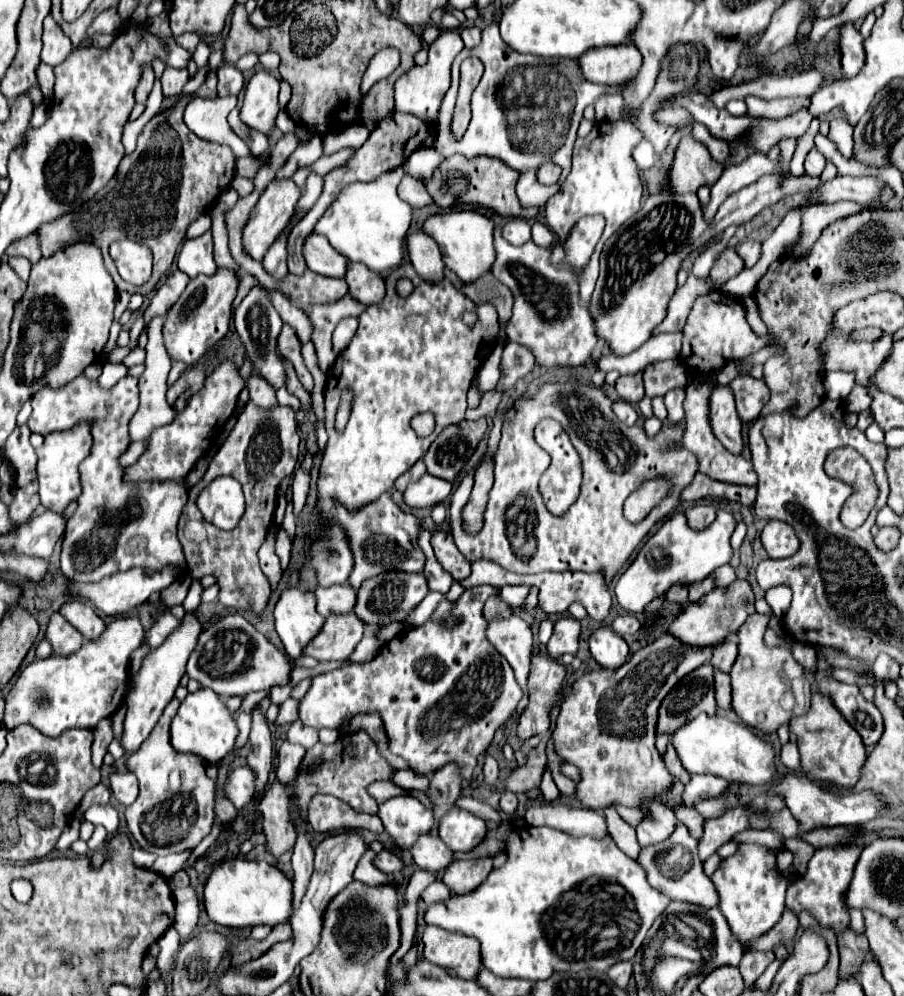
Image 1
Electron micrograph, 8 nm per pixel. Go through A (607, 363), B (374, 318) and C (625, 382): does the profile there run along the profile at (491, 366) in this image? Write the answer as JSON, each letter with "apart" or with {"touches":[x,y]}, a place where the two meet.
{"A":"apart","B":{"touches":[483,360]},"C":"apart"}

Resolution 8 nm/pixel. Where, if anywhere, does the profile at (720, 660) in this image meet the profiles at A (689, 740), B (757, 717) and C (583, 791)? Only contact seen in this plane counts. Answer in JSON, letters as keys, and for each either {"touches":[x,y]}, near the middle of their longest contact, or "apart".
{"A":"apart","B":{"touches":[737,652]},"C":{"touches":[712,653]}}

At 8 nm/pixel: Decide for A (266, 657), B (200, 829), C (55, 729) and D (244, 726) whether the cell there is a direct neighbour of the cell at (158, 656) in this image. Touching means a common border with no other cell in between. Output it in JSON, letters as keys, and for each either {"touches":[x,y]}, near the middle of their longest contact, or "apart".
{"A":{"touches":[194,648]},"B":{"touches":[153,727]},"C":{"touches":[129,689]},"D":"apart"}

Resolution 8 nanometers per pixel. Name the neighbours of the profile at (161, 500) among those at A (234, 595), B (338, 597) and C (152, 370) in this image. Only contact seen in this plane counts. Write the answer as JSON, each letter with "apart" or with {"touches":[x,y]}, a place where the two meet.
{"A":{"touches":[177,530]},"B":"apart","C":{"touches":[135,411]}}

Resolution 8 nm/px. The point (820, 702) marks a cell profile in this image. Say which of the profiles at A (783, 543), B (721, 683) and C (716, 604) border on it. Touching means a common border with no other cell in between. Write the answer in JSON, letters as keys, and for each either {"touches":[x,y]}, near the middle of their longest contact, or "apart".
{"A":"apart","B":"apart","C":"apart"}

